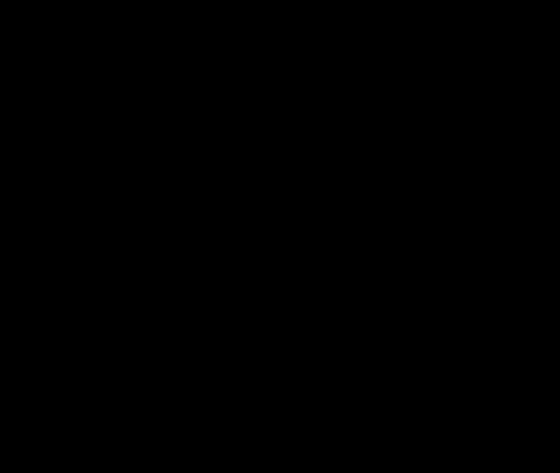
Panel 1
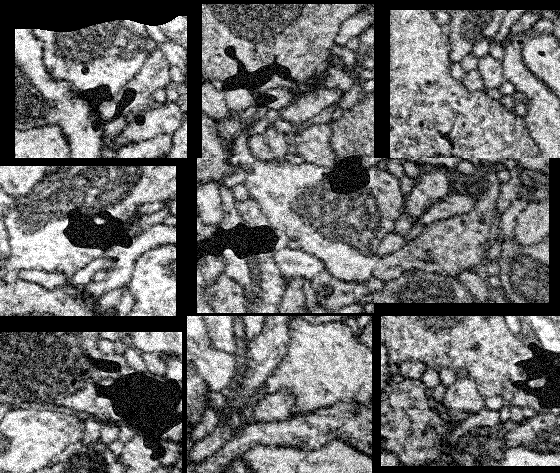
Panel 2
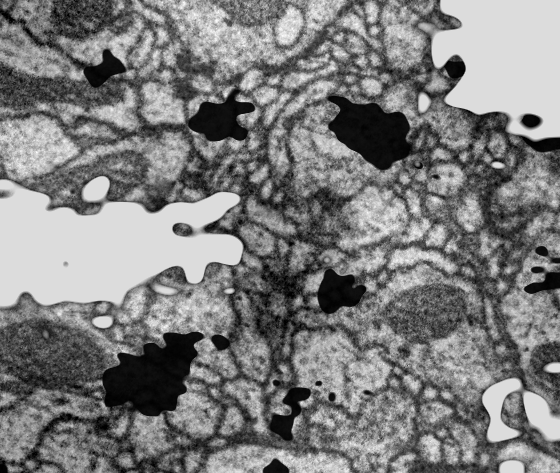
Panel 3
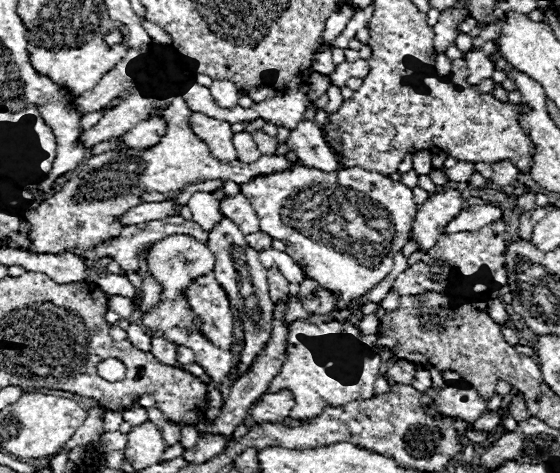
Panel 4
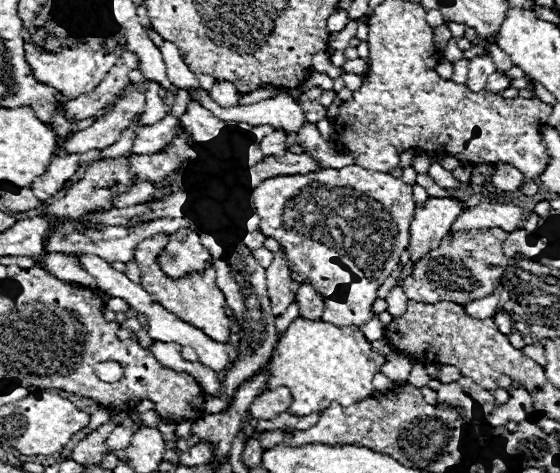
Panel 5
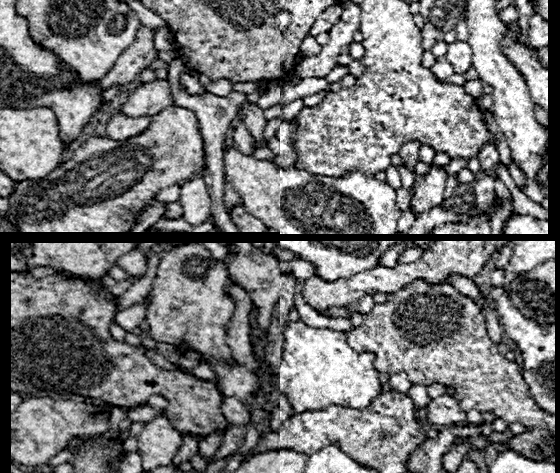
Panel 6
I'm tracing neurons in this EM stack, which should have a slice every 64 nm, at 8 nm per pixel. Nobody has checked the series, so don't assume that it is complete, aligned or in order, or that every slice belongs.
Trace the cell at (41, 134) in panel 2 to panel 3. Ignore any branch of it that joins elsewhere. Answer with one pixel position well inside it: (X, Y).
(33, 146)

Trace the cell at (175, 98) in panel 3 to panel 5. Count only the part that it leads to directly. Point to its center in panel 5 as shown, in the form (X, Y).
(107, 131)

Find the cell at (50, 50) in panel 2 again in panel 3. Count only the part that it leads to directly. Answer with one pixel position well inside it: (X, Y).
(96, 27)

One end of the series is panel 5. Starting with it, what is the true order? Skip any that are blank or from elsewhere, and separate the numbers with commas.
5, 4, 2, 6, 3

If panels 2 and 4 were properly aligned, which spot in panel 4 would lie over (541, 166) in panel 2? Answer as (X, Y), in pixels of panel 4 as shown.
(552, 179)

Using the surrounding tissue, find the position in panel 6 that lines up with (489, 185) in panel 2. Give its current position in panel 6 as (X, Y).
(488, 195)

